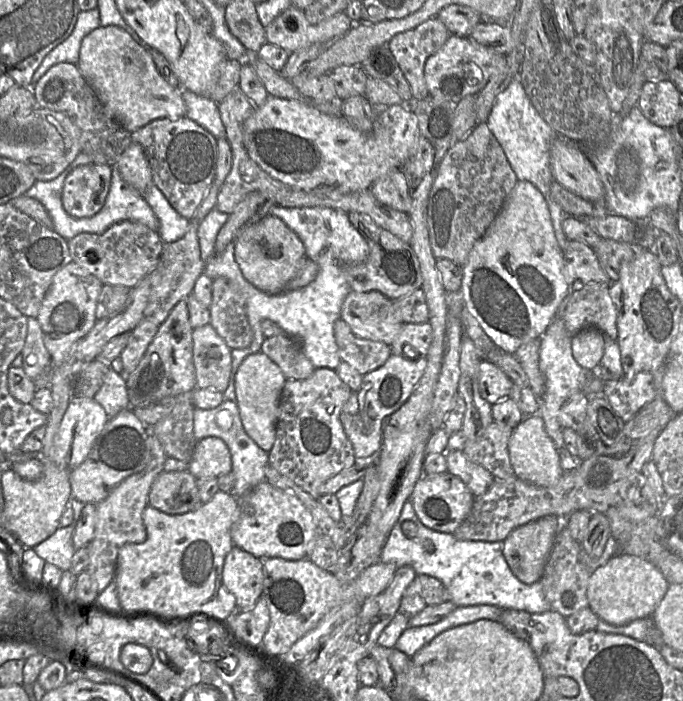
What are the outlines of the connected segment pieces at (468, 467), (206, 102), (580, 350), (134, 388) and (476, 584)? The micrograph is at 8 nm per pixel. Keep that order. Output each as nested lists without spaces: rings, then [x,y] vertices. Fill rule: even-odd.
[[[461,449],[445,452],[447,471],[459,477],[474,495],[483,495],[494,483],[495,477],[484,467],[469,460]]]
[[[182,90],[181,95],[186,106],[187,118],[205,128],[216,139],[226,137],[218,103],[188,90]]]
[[[594,327],[585,328],[572,337],[572,355],[582,368],[593,370],[600,363],[604,355],[605,337]]]
[[[186,299],[178,302],[159,326],[156,335],[133,372],[125,375],[131,409],[144,407],[164,397],[190,395],[196,386],[193,364],[193,328]]]
[[[410,500],[404,502],[399,518],[386,538],[380,561],[397,567],[410,565],[417,575],[439,579],[448,591],[448,601],[457,607],[494,605],[529,613],[543,613],[551,609],[540,581],[524,584],[512,573],[503,555],[503,542],[460,540],[453,534],[430,529],[419,520]],[[405,521],[416,525],[415,537],[408,538],[403,534],[402,524]]]

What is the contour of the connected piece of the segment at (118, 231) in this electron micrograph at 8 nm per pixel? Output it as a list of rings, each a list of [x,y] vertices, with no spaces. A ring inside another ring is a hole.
[[[124,220],[103,233],[81,233],[68,240],[71,260],[94,274],[103,284],[135,287],[155,269],[164,248],[158,232],[139,222]]]

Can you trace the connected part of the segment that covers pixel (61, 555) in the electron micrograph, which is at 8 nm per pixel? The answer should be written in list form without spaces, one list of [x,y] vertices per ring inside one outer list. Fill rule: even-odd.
[[[73,497],[69,503],[73,510],[72,523],[67,527],[58,527],[50,537],[33,547],[34,552],[45,562],[57,566],[62,571],[70,569],[76,550],[72,541],[73,532],[85,504]]]

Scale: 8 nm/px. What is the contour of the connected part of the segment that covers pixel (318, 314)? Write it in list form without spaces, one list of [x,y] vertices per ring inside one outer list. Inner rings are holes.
[[[275,205],[270,209],[269,214],[281,219],[298,235],[304,245],[306,257],[318,265],[318,273],[311,283],[302,288],[271,295],[250,284],[234,261],[227,262],[216,269],[204,268],[203,273],[209,278],[226,277],[237,283],[240,290],[246,294],[246,314],[253,332],[253,340],[247,348],[231,350],[230,379],[234,379],[245,353],[255,353],[261,350],[265,339],[260,326],[262,319],[277,323],[286,335],[300,345],[302,352],[315,368],[336,370],[342,360],[334,337],[334,323],[341,318],[342,304],[351,290],[343,273],[343,266],[364,263],[369,256],[368,244],[351,224],[347,213],[341,210],[329,207],[289,208]]]

